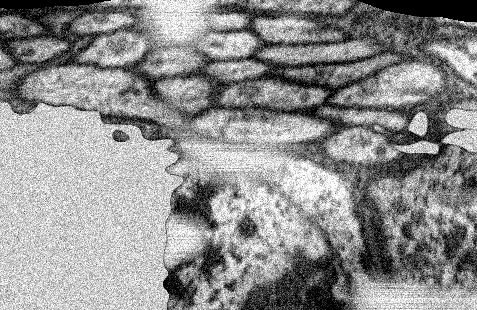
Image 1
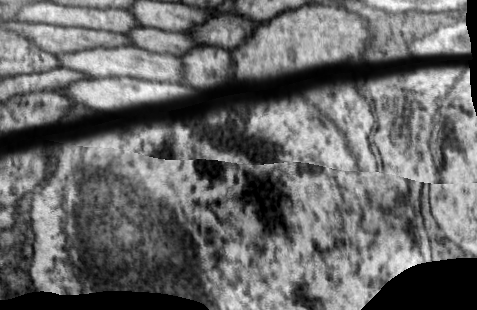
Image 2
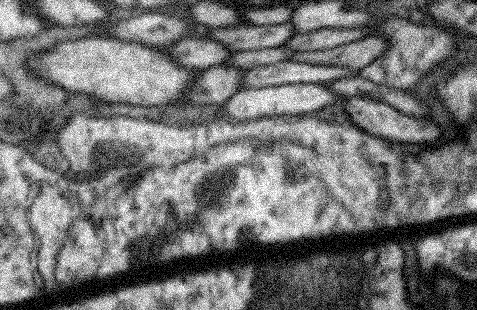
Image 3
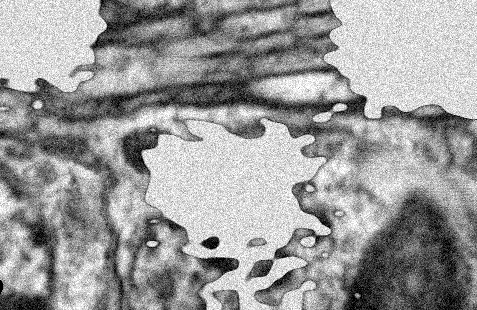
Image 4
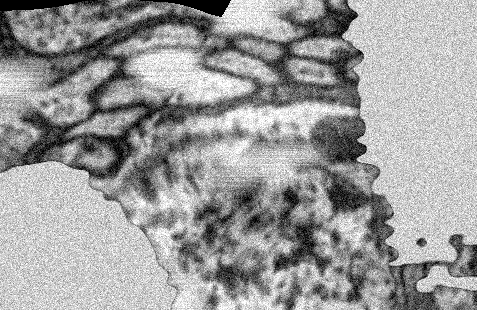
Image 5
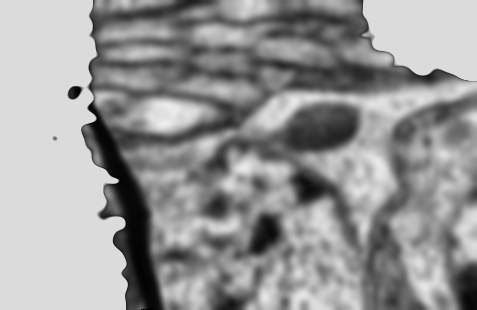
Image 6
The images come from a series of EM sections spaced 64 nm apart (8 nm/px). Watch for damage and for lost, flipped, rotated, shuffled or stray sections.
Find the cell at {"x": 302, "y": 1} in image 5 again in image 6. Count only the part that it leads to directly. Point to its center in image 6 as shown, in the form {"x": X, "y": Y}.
{"x": 239, "y": 7}

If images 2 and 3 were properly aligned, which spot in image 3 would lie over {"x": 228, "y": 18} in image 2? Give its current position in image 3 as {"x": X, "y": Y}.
{"x": 213, "y": 42}

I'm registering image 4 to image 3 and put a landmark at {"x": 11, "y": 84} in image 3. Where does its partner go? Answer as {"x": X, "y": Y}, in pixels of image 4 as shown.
{"x": 50, "y": 103}

